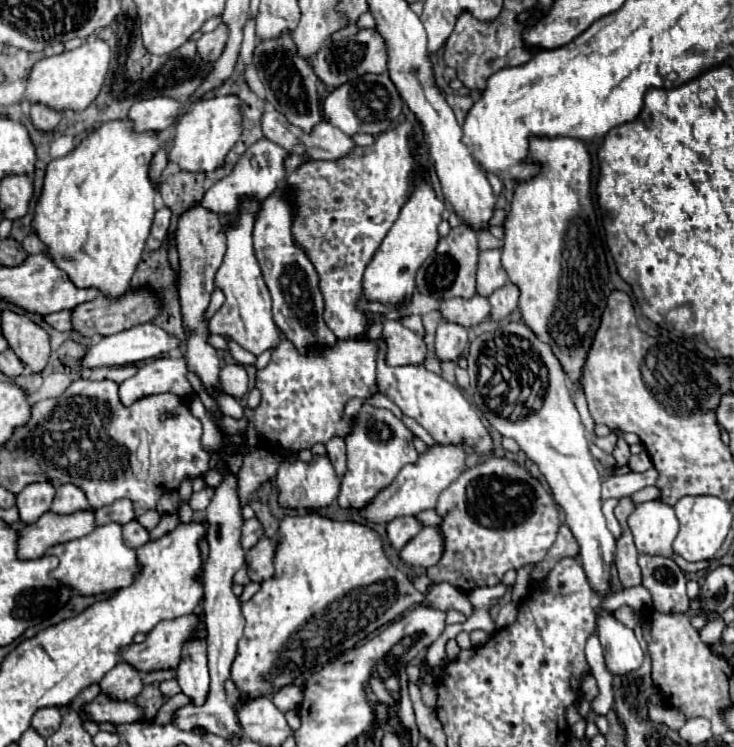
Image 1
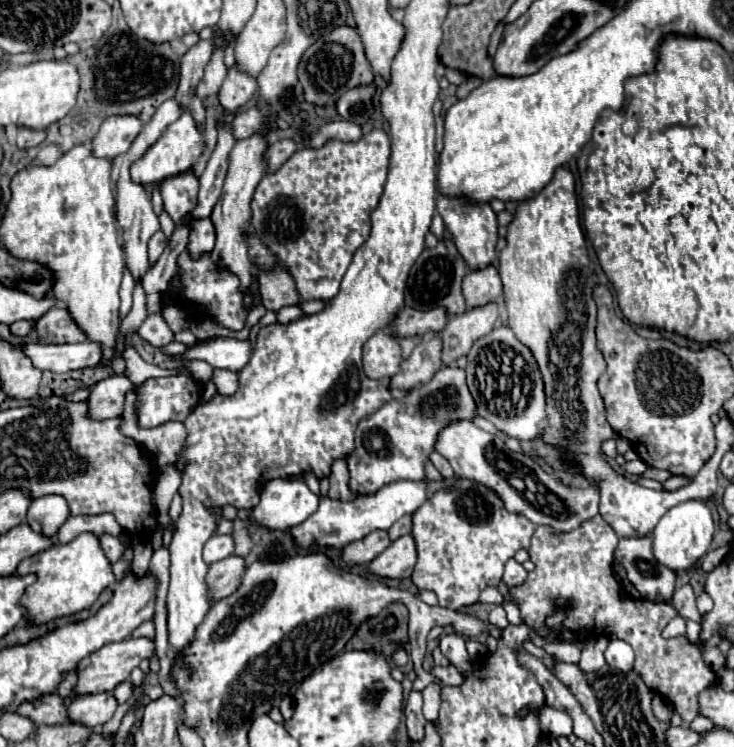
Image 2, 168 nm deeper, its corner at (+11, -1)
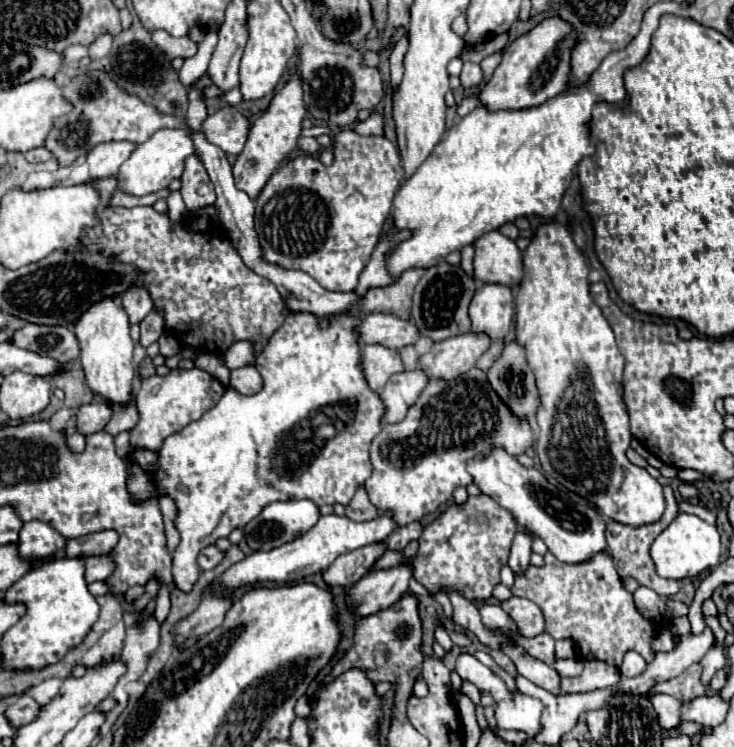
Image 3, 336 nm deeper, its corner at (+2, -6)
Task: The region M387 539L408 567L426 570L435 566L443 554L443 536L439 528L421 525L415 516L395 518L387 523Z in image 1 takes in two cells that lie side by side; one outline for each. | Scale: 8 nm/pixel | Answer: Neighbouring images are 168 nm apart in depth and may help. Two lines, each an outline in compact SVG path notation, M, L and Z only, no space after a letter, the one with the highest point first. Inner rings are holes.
M404 516L391 520L391 522L387 523L386 528L390 546L395 551L401 551L401 548L407 545L407 542L410 542L411 538L414 538L424 526L421 525L421 522L415 516Z
M421 528L414 538L411 538L407 545L401 548L398 555L408 567L416 570L426 570L435 566L443 554L443 536L439 528Z

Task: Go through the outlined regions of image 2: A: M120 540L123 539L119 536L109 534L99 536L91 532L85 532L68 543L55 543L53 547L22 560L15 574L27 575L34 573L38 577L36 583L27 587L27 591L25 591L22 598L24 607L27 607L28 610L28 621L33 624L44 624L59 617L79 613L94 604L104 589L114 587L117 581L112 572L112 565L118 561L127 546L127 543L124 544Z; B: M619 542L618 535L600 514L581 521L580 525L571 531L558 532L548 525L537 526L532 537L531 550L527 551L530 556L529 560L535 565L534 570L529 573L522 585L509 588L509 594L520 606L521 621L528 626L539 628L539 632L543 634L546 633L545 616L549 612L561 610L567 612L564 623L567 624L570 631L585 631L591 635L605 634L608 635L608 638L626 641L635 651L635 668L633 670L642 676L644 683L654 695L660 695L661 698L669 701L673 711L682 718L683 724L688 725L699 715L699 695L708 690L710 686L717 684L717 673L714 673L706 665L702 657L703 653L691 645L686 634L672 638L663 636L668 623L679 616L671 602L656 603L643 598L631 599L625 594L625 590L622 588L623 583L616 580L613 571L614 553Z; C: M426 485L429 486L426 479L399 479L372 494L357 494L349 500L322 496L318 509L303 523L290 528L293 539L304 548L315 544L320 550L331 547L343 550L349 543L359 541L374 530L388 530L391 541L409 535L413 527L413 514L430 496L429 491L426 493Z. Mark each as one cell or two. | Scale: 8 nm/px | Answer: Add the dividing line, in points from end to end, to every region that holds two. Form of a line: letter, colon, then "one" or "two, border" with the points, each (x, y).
A: two, border (100, 536), (99, 544), (112, 564)
B: one
C: two, border (412, 514), (404, 514), (386, 529)

